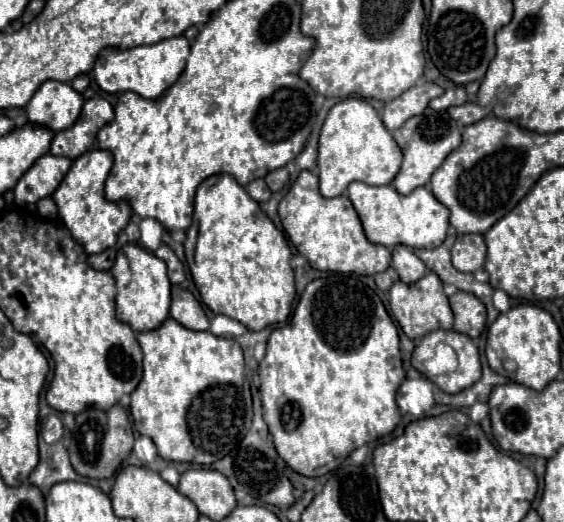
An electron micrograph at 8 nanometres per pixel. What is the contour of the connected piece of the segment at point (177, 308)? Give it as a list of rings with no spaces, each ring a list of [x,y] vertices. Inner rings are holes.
[[[171,286],[171,298],[171,318],[191,330],[209,330],[209,318],[189,290],[181,286]]]

